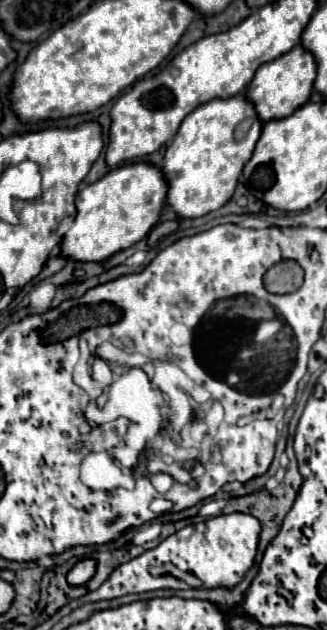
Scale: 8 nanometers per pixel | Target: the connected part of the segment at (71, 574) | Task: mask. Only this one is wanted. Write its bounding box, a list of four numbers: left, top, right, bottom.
[66,559,96,587]

